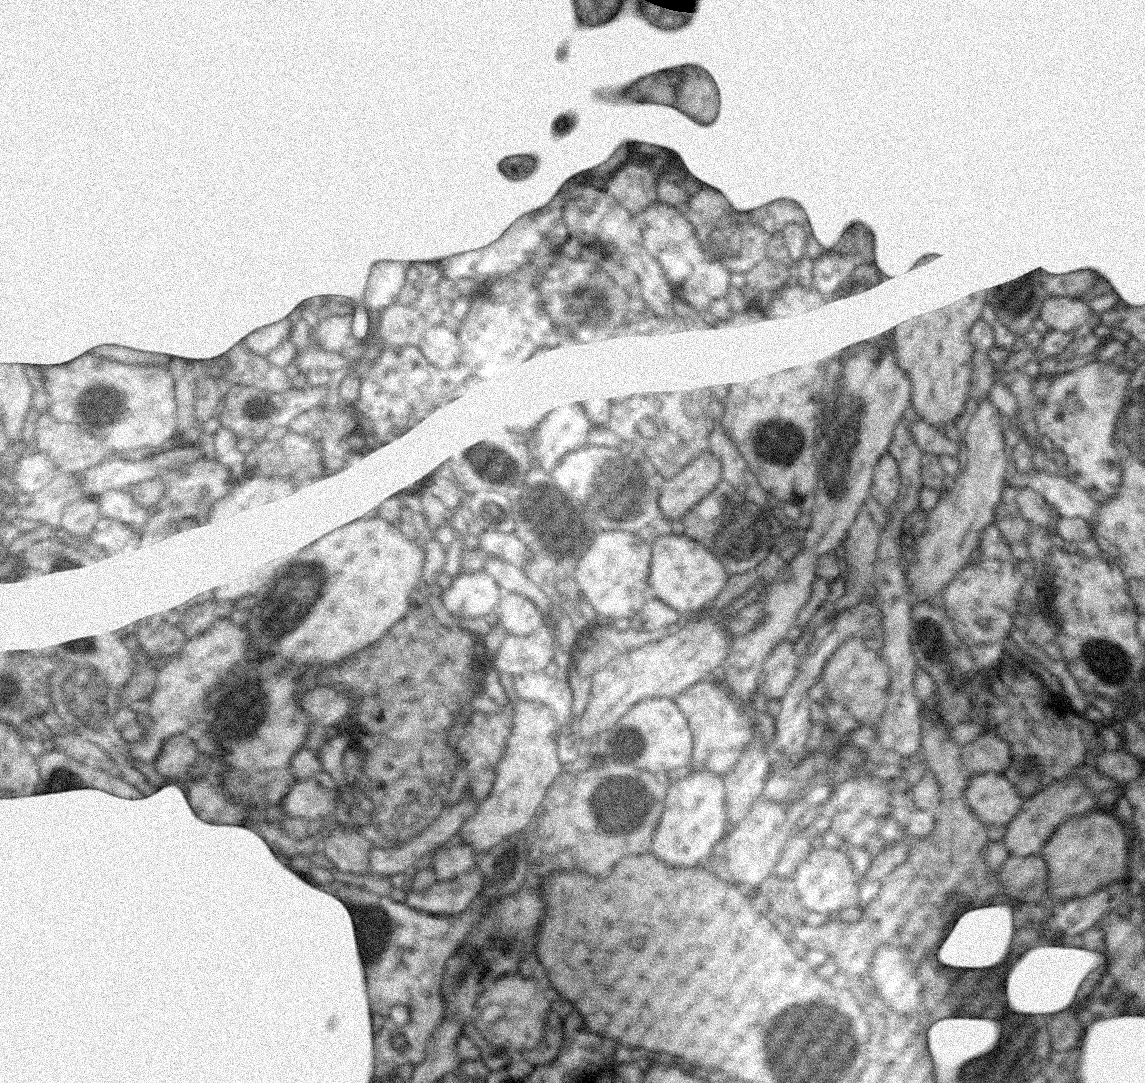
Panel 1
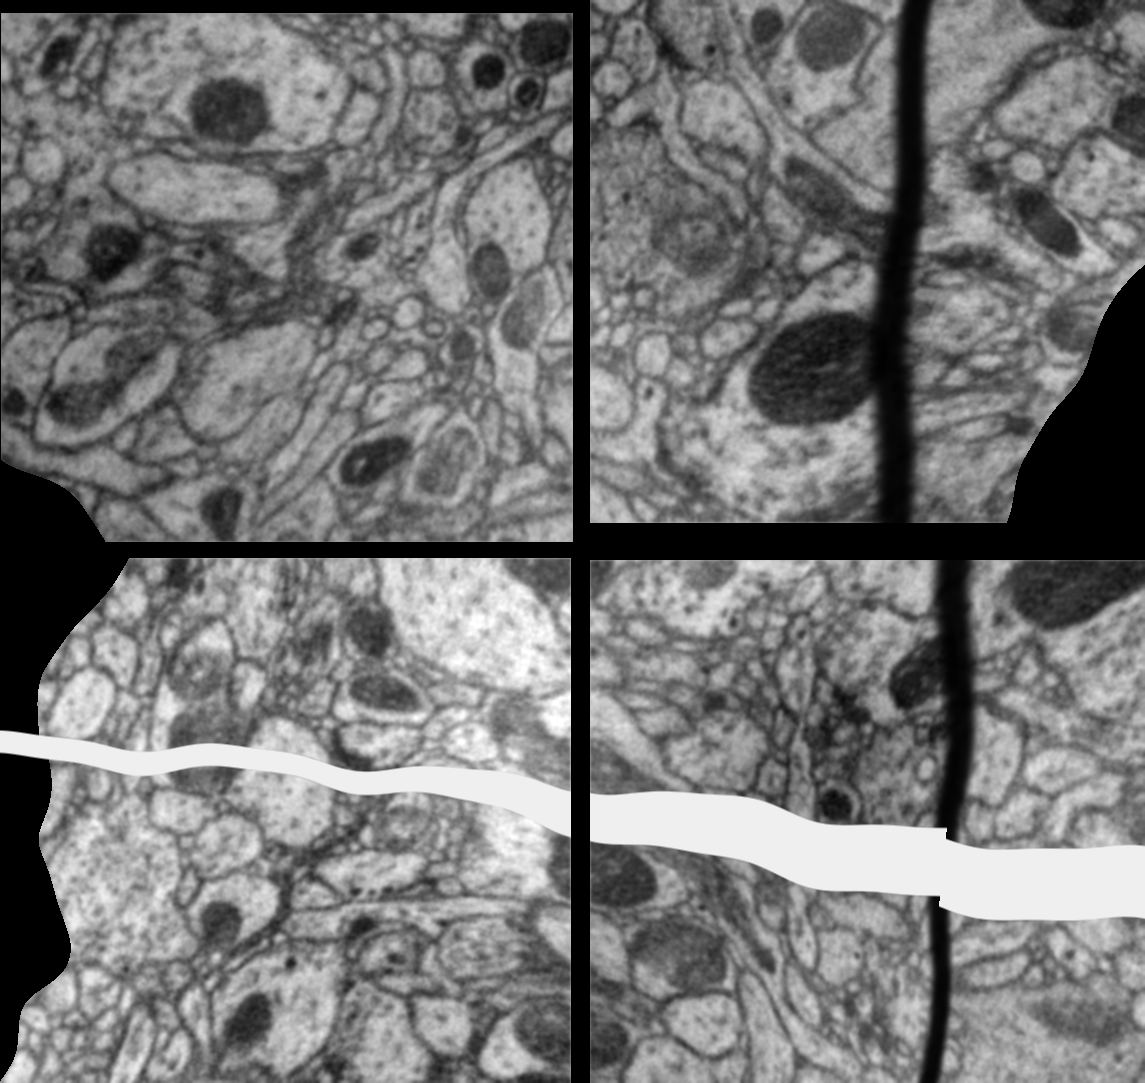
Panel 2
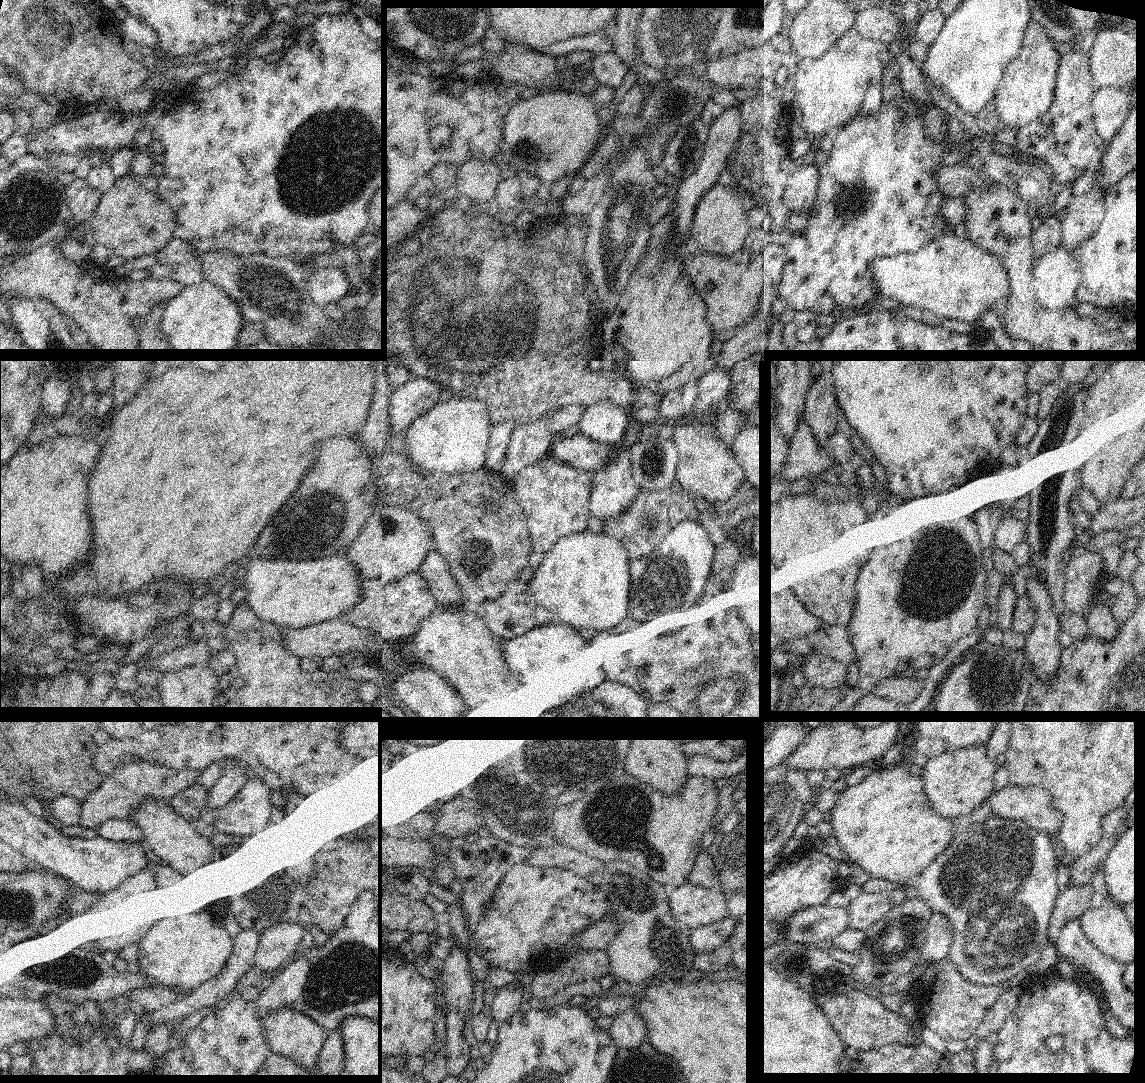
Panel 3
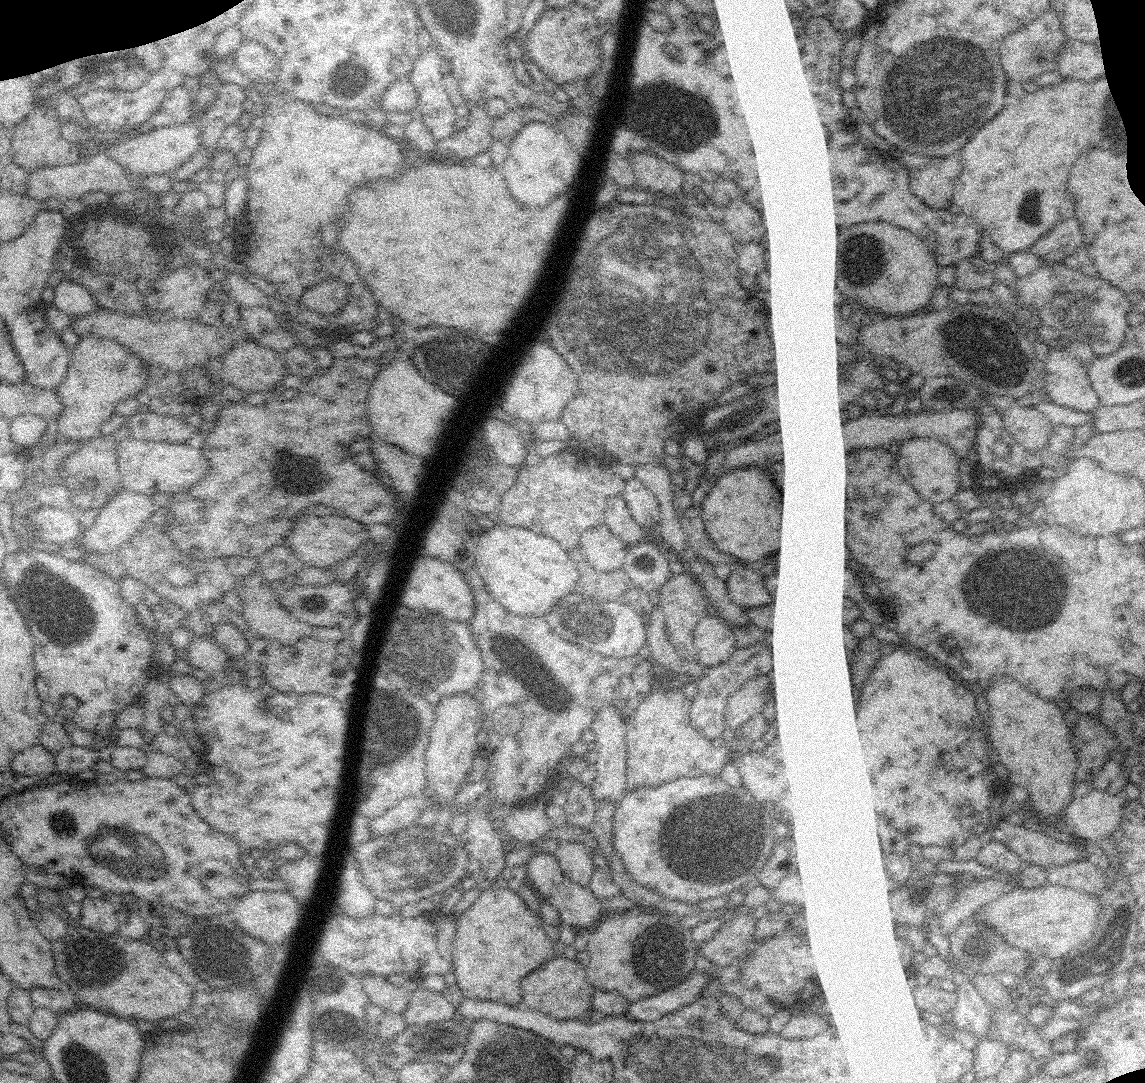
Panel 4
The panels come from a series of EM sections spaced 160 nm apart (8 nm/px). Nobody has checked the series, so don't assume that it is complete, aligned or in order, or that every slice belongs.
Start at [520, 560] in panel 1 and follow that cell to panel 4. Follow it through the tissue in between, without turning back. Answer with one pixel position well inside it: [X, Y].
[604, 551]

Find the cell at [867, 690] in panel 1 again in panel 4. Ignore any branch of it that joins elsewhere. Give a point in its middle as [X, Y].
[320, 541]

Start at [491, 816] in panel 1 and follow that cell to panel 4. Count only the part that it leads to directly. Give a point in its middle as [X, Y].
[532, 378]

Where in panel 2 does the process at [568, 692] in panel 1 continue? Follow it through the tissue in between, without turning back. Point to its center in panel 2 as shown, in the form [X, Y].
[662, 98]

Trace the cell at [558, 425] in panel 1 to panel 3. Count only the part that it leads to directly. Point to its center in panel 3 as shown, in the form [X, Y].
[780, 614]

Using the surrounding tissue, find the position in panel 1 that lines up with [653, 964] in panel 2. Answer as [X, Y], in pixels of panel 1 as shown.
[711, 504]

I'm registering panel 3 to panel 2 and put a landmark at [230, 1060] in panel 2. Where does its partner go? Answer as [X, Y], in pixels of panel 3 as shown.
[946, 545]

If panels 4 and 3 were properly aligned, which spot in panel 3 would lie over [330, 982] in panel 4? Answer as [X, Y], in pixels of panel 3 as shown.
[794, 953]

